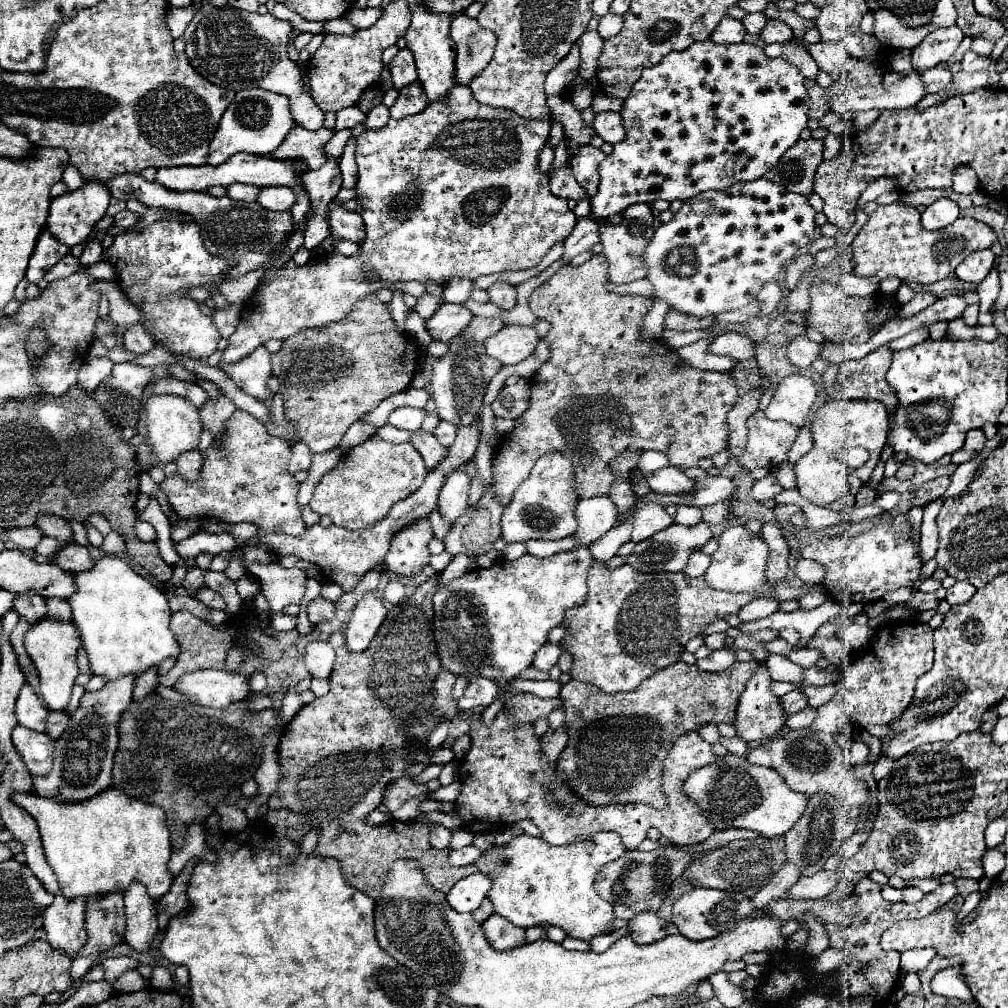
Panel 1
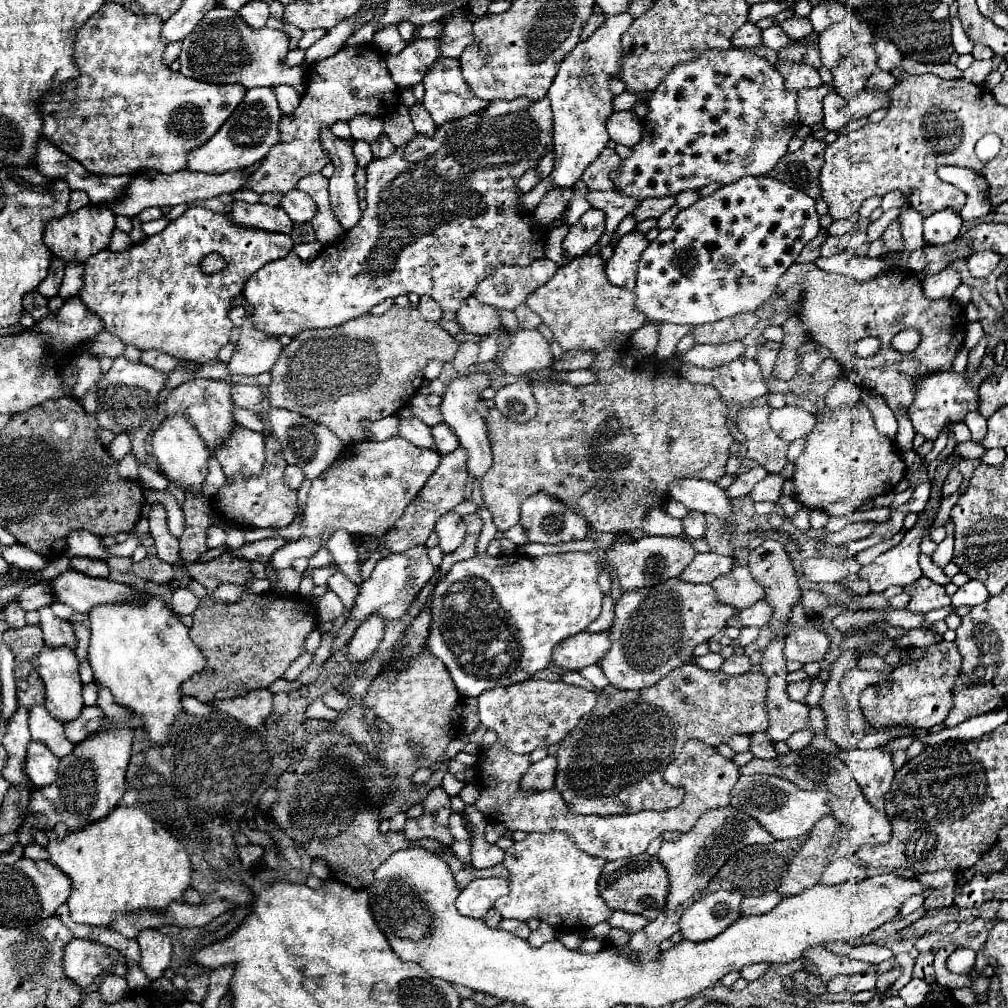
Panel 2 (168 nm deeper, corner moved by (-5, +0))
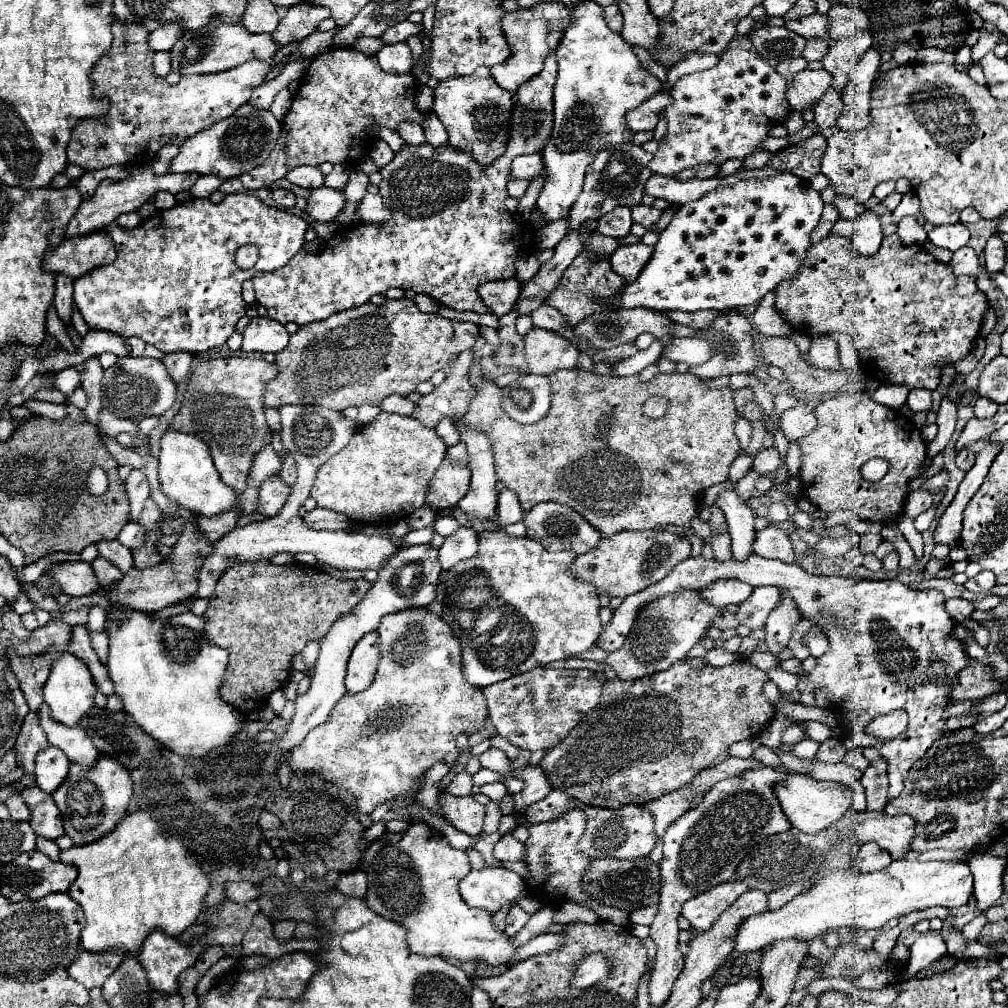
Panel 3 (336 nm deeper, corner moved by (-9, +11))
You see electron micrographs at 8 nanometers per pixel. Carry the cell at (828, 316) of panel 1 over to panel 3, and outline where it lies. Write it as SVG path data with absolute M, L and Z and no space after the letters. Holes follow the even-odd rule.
M897 234L883 238L881 250L873 258L853 254L853 246L849 246L849 240L845 238L823 238L819 244L809 248L799 270L777 286L775 296L775 308L795 332L809 338L831 332L847 334L857 350L859 368L867 376L887 384L907 386L911 390L935 390L941 368L949 362L959 362L969 354L987 306L987 296L975 286L973 276L953 276L947 264L929 258L921 246L903 246Z

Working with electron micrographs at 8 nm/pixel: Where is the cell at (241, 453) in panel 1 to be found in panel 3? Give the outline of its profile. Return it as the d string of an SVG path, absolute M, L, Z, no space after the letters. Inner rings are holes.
M279 474L267 478L263 482L263 486L259 488L259 496L257 496L257 512L261 512L263 516L275 516L283 510L285 502L289 500L291 488L281 480Z

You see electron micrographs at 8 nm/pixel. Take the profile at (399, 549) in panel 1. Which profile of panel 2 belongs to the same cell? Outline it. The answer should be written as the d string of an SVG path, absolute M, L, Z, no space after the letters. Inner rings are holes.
M417 545L417 547L411 547L409 551L405 553L391 553L389 557L381 559L377 563L377 567L373 569L371 577L363 581L363 585L359 587L359 593L355 597L355 605L351 609L351 619L355 623L343 623L337 627L335 631L335 641L333 641L333 647L331 647L331 655L335 655L339 649L343 649L351 637L355 635L357 627L371 615L379 615L385 623L389 621L399 621L409 605L415 601L417 593L423 589L423 585L435 575L435 567L431 565L429 557L427 557L427 547L425 545Z

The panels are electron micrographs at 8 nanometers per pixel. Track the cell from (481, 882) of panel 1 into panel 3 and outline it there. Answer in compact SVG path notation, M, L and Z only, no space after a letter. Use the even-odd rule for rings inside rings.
M503 866L471 870L461 882L459 892L469 906L497 912L507 902L517 902L527 894L523 878Z

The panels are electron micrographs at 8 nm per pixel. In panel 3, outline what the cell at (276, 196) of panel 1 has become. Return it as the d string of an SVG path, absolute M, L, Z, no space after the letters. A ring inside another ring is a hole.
M321 186L321 188L309 190L305 212L307 212L307 216L311 216L313 220L331 222L331 220L337 216L337 210L341 210L341 206L345 206L345 202L341 202L339 190Z

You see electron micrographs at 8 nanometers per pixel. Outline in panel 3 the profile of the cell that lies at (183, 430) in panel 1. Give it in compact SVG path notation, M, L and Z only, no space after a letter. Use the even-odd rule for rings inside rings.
M173 428L165 430L165 434L161 436L161 450L159 450L159 482L161 490L171 500L201 516L215 516L221 512L229 512L237 506L235 492L221 482L213 466L209 446L193 432L181 432Z

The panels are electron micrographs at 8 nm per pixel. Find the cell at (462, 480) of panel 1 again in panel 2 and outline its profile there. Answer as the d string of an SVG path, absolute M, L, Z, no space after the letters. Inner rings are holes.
M453 511L447 513L445 517L441 517L435 525L435 533L439 535L439 549L447 555L453 553L455 549L459 549L463 545L465 539L465 525L459 519L459 515L455 515Z

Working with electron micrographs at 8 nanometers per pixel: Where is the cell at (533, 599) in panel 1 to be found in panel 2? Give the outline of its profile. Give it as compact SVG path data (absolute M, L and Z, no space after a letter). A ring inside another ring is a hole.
M597 549L593 553L559 553L559 555L543 555L543 557L527 557L527 555L519 555L519 553L495 555L495 557L491 557L491 555L475 555L473 559L457 561L451 567L451 571L443 577L443 581L439 581L435 585L433 601L431 601L431 629L429 629L429 639L427 639L429 651L445 663L445 667L449 669L451 677L455 681L457 691L463 697L479 697L483 691L489 691L489 689L495 689L495 687L507 687L511 683L519 683L519 681L531 679L537 671L545 669L551 663L551 655L553 655L555 645L559 645L563 639L567 639L567 637L571 637L575 633L585 631L585 627L599 617L603 595L599 591L597 577L599 577L599 565L603 561L603 555L605 555L605 549ZM477 631L483 633L483 643L471 643L471 635L475 635ZM493 667L495 667L495 671L501 671L501 673L507 673L507 671L513 673L513 671L521 669L521 671L525 671L529 675L493 675Z

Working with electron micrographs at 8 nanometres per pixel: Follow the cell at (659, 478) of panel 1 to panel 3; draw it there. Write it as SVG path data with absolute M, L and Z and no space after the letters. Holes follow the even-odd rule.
M723 490L715 506L719 506L727 518L729 536L733 542L733 558L741 560L753 552L753 538L755 538L755 512L747 506L747 502L733 490Z

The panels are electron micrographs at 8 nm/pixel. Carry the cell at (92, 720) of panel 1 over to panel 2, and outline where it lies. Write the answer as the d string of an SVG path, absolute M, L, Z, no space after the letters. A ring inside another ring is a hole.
M99 693L97 705L109 717L109 725L93 735L89 741L83 741L75 751L61 759L57 781L49 787L43 787L43 795L53 803L61 815L67 831L85 829L101 819L105 819L121 801L125 793L125 771L131 757L131 739L133 729L129 727L131 711L115 703L105 703L105 695Z

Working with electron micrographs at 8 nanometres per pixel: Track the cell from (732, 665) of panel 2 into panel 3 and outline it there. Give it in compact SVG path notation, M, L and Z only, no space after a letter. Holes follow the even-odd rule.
M755 650L753 654L749 654L747 660L749 660L753 666L757 666L759 670L769 670L769 668L773 668L773 666L779 664L779 660L773 658L773 654L769 654L769 652L759 652L759 650Z

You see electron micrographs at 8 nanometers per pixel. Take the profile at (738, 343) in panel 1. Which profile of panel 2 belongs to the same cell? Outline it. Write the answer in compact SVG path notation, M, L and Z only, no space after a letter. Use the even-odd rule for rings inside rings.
M741 341L721 345L693 345L687 353L681 355L681 363L695 367L717 367L741 357L743 351L745 347L741 345Z

